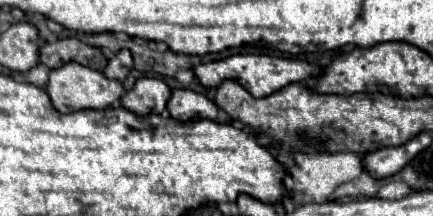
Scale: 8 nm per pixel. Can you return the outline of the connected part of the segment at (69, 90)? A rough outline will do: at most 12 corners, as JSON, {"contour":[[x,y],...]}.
{"contour":[[69,62],[49,72],[47,94],[67,110],[105,110],[123,84]]}

